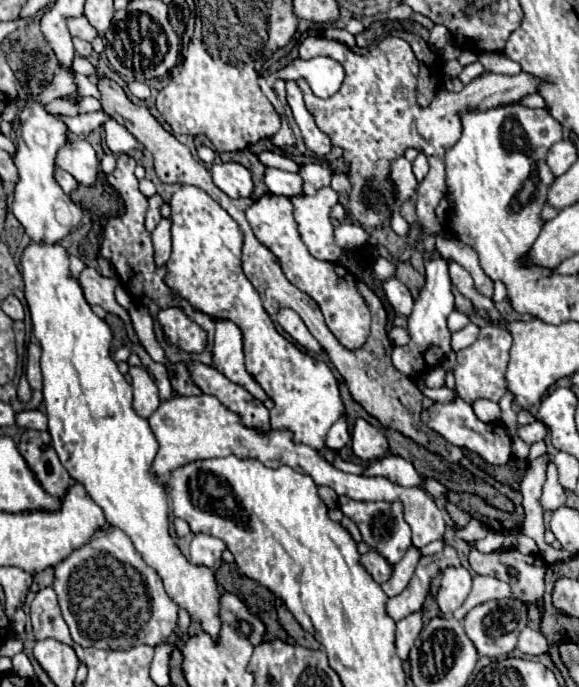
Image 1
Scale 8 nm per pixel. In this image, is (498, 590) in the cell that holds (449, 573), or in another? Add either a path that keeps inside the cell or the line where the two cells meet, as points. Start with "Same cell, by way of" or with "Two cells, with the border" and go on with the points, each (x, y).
Two cells, with the border (454, 617), (454, 612), (456, 612), (456, 610), (460, 608), (460, 606), (466, 601), (468, 594), (471, 592), (473, 578)

